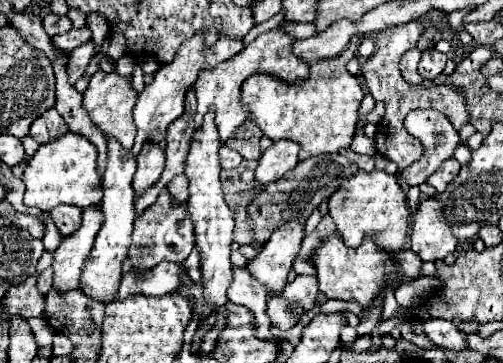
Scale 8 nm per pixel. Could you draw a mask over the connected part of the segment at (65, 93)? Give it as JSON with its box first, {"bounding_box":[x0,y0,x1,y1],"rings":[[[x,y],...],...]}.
{"bounding_box":[53,49,107,173],"rings":[[[57,49],[57,51],[61,53],[61,57],[57,57],[53,61],[53,69],[55,69],[55,77],[57,77],[57,103],[55,103],[55,109],[59,111],[59,115],[65,117],[65,121],[69,125],[69,131],[83,135],[93,145],[97,145],[97,149],[99,149],[99,173],[103,173],[105,163],[107,163],[107,141],[105,141],[103,133],[99,133],[99,129],[95,129],[95,123],[91,121],[91,117],[87,117],[87,111],[83,109],[83,93],[79,93],[71,83],[67,83],[67,57],[69,57],[69,53],[61,51],[61,49]]]}

